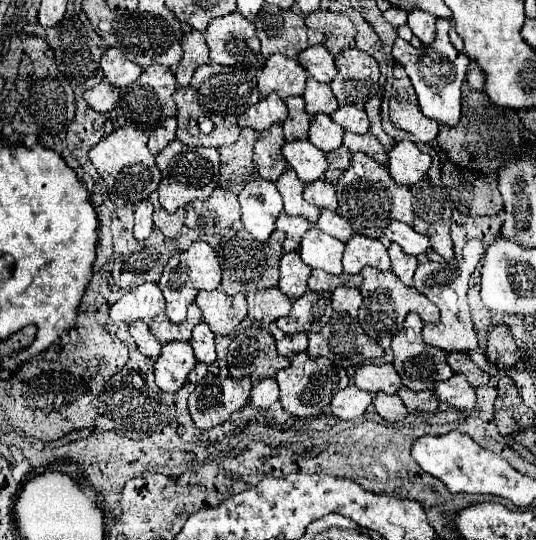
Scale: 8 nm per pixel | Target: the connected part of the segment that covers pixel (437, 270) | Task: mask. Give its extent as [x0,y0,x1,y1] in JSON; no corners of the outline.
[413,261,477,353]

